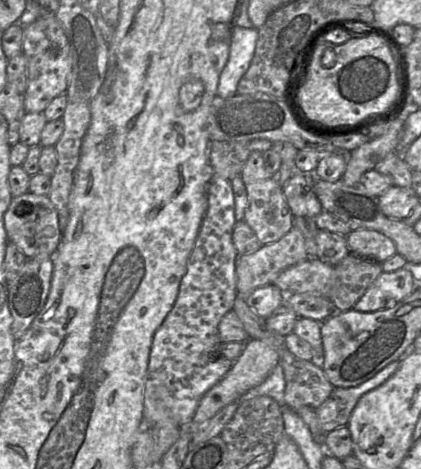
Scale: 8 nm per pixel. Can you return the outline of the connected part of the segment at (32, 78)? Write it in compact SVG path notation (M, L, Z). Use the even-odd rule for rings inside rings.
M56 16L39 17L23 27L22 52L27 60L27 88L22 95L25 110L43 112L56 96L66 92L71 70L68 40Z

